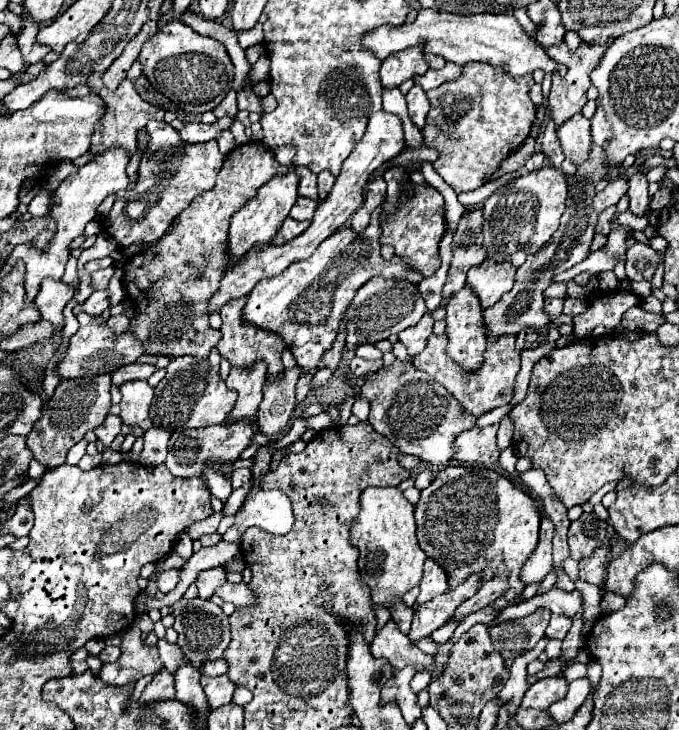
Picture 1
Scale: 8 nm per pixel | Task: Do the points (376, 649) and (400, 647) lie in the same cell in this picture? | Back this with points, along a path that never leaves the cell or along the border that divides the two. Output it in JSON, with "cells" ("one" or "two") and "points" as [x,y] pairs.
{"cells":"one","points":[[388,650]]}

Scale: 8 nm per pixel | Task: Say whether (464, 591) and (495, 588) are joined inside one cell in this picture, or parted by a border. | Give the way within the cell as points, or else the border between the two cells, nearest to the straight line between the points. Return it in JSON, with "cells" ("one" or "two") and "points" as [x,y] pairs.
{"cells":"two","points":[[452,621],[455,612],[458,610],[458,607],[462,605],[463,602],[469,601],[469,598],[472,598],[481,589],[483,582]]}

